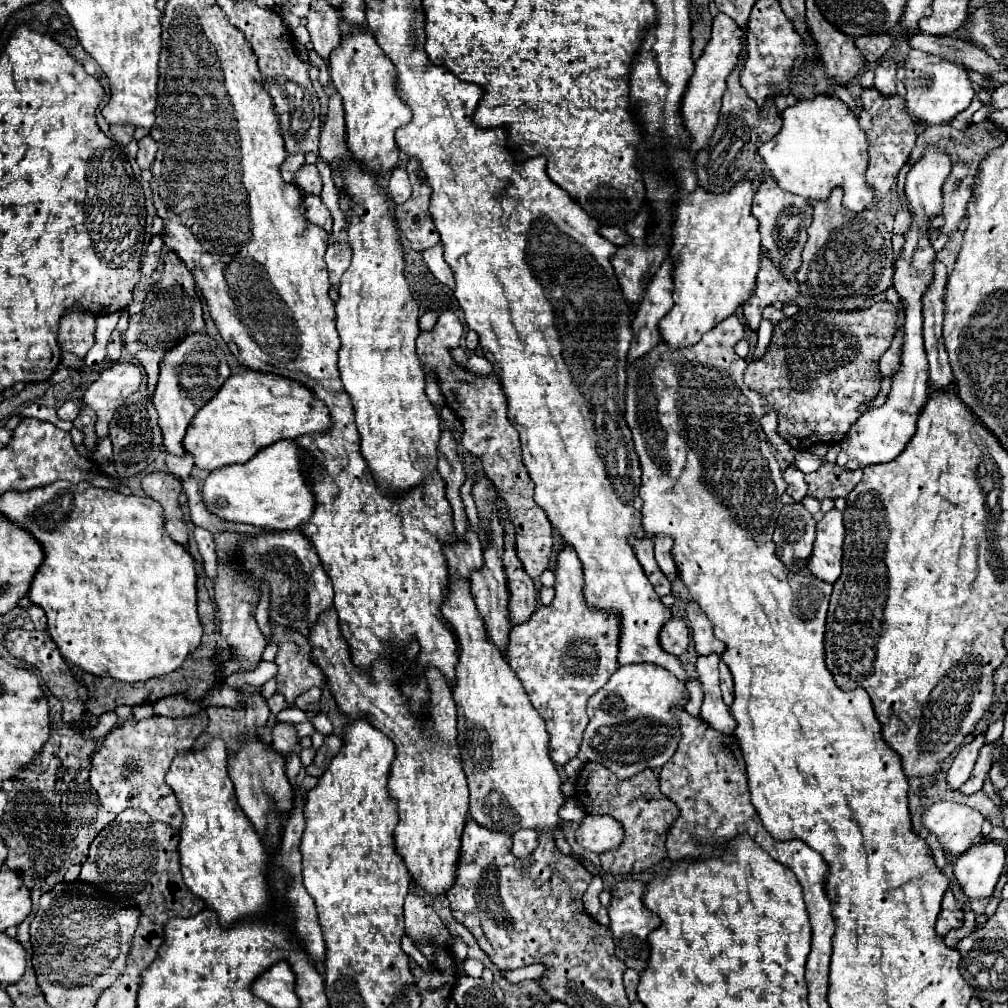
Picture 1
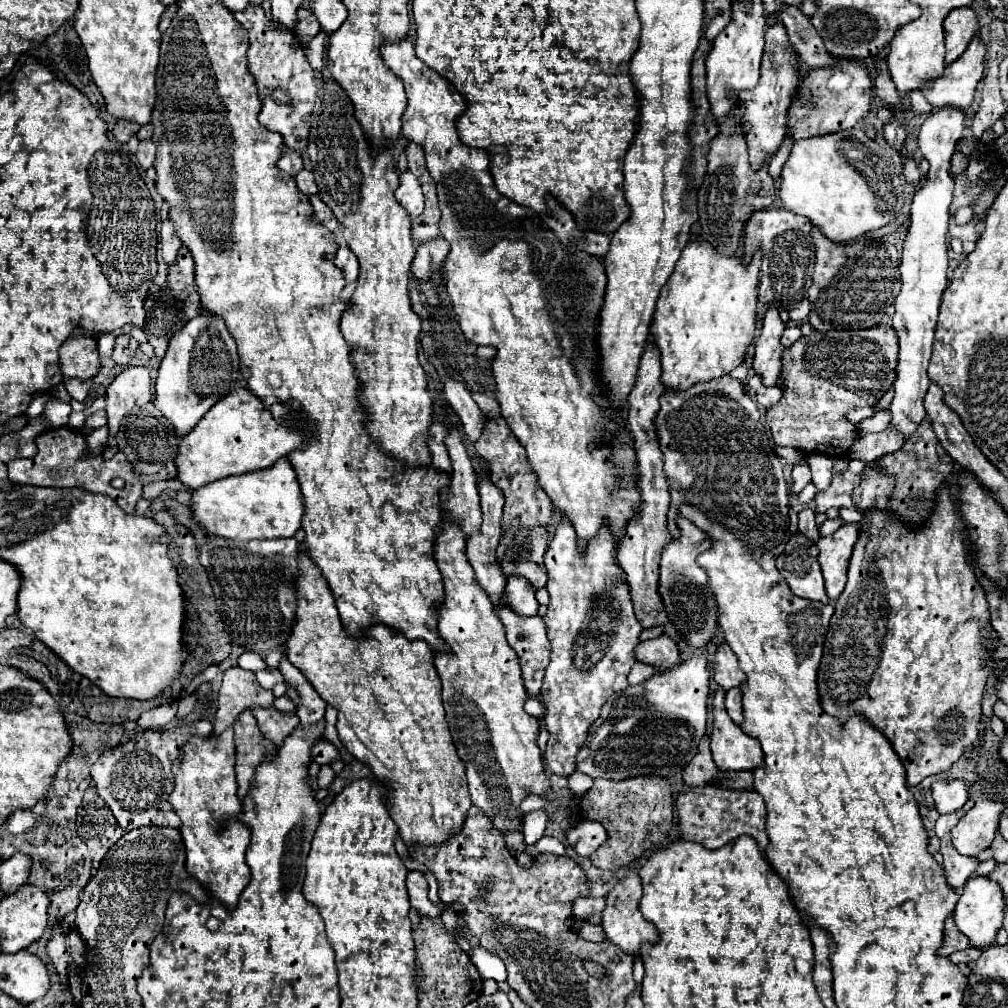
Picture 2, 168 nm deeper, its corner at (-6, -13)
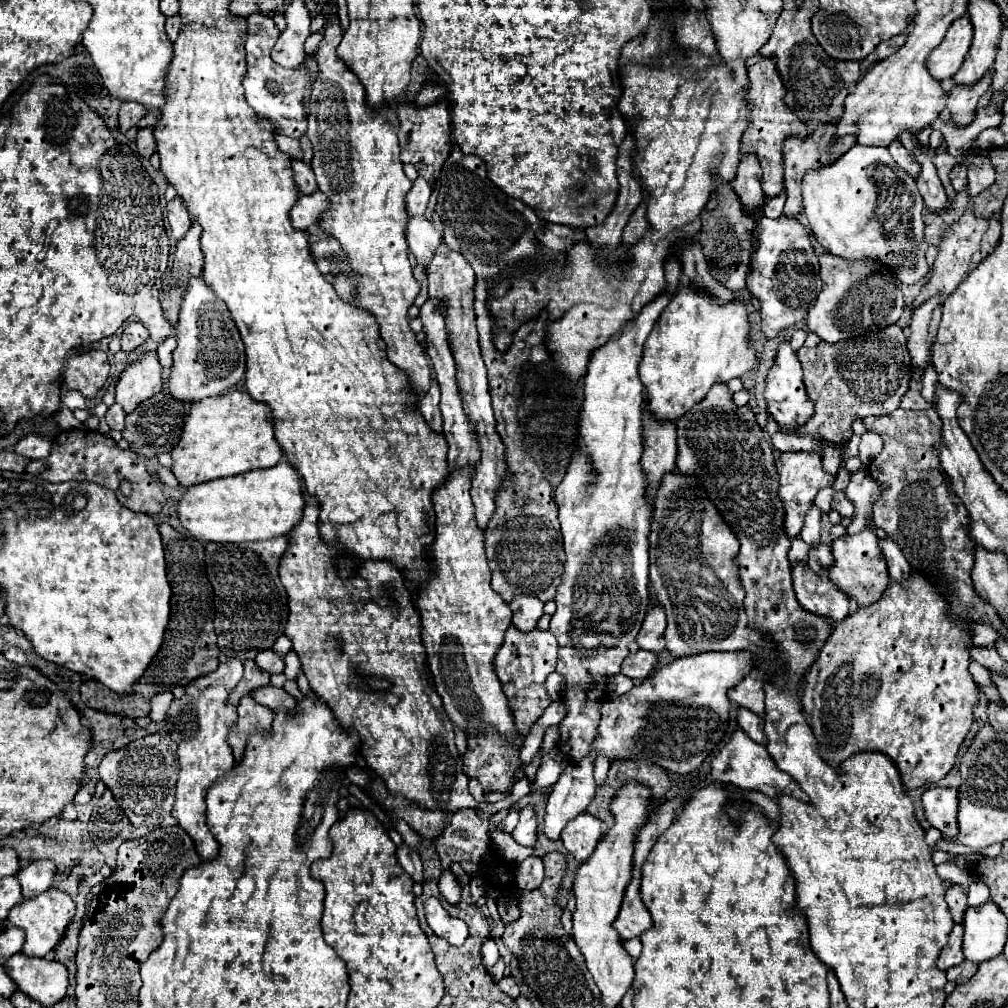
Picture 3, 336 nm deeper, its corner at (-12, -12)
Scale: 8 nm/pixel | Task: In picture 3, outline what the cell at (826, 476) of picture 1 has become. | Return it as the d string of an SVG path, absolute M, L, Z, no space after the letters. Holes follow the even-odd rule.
M838 491L838 493L834 495L834 499L832 499L832 509L838 511L842 517L854 517L854 505L852 505L852 501L846 499L844 491Z

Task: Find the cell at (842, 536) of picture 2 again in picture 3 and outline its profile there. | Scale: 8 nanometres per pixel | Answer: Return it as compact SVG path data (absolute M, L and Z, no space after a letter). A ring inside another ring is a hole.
M862 531L858 535L842 535L832 541L832 555L834 563L828 567L830 581L852 601L856 601L860 607L872 605L880 599L884 591L874 591L874 587L884 579L884 589L890 581L888 569L882 557L882 551L878 547L878 535L874 531Z

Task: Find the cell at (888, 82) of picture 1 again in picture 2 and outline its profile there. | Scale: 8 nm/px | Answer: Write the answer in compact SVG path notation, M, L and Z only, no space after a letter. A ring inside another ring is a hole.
M892 118L892 120L890 120L890 124L886 124L886 126L884 126L882 136L884 136L884 140L886 140L894 150L898 150L898 152L900 152L902 144L904 144L904 140L906 140L906 130L896 122L896 118Z

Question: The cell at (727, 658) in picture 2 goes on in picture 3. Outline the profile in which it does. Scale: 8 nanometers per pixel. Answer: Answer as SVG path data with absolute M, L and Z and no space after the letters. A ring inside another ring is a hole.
M754 669L750 673L746 673L746 677L730 689L730 699L736 703L736 705L744 705L746 709L758 713L758 715L764 715L764 681L766 681L766 673L760 671L760 669Z

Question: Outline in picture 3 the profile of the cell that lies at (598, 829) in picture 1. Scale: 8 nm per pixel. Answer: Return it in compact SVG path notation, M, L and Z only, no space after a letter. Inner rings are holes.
M586 811L568 823L560 837L576 861L586 861L602 839L602 823Z

